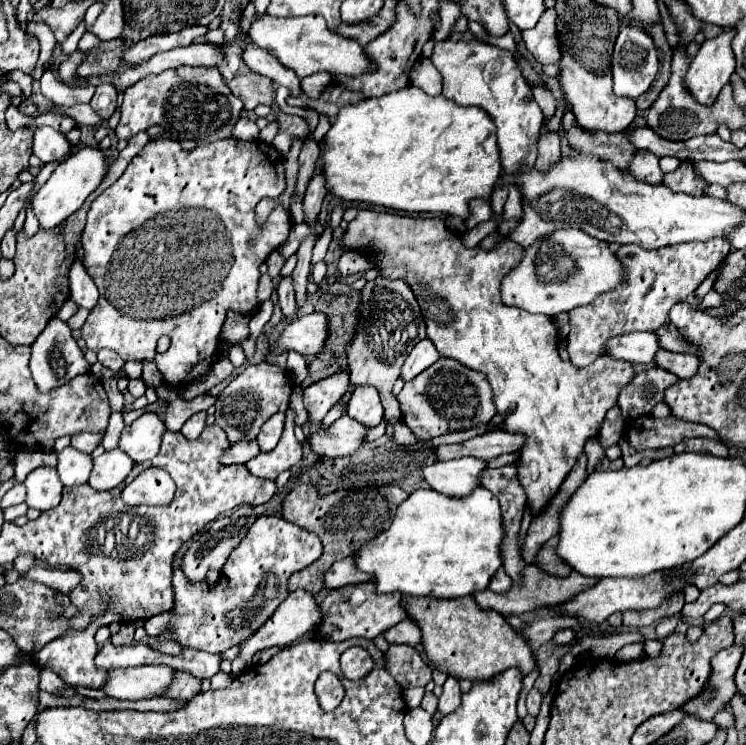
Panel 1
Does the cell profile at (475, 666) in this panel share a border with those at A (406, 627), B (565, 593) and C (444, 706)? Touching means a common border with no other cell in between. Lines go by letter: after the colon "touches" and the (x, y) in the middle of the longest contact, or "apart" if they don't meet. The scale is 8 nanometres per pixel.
A: touches (417, 627)
B: touches (486, 609)
C: touches (454, 677)

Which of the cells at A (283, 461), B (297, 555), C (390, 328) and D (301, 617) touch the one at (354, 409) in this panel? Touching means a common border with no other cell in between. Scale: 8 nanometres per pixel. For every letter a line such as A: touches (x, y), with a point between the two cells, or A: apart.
A: apart
B: apart
C: touches (378, 395)
D: apart

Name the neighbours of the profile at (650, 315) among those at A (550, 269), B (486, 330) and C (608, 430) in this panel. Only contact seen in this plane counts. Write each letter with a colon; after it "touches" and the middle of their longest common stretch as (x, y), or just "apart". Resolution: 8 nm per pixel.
A: touches (606, 291)
B: touches (586, 365)
C: apart

